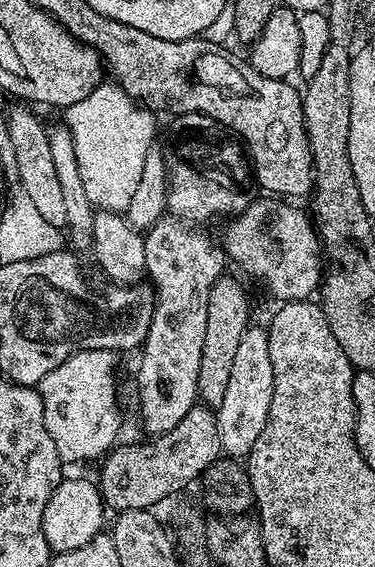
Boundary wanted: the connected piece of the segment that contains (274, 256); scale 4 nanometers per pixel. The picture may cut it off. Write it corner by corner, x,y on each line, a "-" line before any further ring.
256,199
244,212
239,213
230,221
231,224
221,235
221,244
228,257
235,260
247,272
252,272
273,295
276,301
305,300
315,295
321,288
321,273
325,268
325,253
321,247
319,233
313,223
312,217
306,211
294,208
294,203
279,202
272,210
263,200

